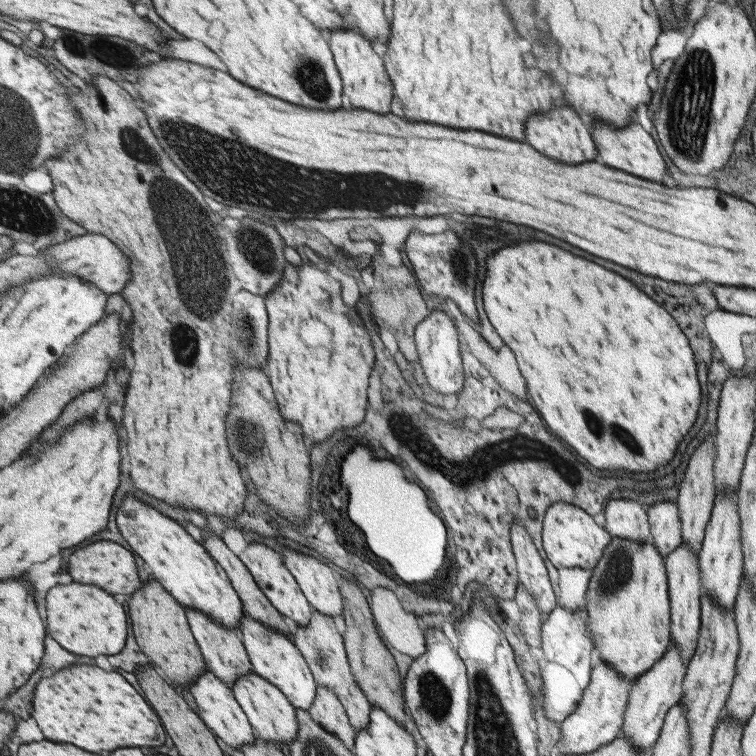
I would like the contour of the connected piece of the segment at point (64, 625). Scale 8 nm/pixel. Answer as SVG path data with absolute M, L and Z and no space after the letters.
M91 584L55 586L47 596L47 628L51 636L69 652L97 658L101 654L119 654L127 642L129 616L109 592Z

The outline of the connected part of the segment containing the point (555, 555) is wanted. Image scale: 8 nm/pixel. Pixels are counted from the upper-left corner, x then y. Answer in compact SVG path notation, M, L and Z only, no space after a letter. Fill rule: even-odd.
M551 504L547 508L546 515L543 516L543 536L541 544L543 552L555 569L561 568L581 568L593 569L602 558L602 552L611 542L611 536L603 528L599 528L585 510L581 510L577 505Z

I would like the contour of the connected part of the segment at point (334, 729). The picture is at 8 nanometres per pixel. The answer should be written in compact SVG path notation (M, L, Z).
M318 686L318 694L315 695L315 700L311 703L307 712L327 732L334 733L348 749L353 750L355 730L349 724L343 705L330 688Z

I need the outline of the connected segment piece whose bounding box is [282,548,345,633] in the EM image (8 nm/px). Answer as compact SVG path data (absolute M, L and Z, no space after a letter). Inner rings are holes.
M293 550L283 551L283 560L314 611L330 616L340 633L345 632L344 618L341 616L341 596L333 578L331 568L321 564L310 555Z

